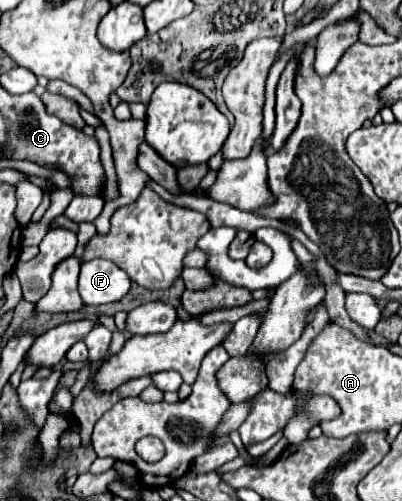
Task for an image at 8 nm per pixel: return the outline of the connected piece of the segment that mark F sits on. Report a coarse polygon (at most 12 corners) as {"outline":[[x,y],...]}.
{"outline":[[108,259],[80,269],[86,305],[114,303],[130,291],[130,277]]}

